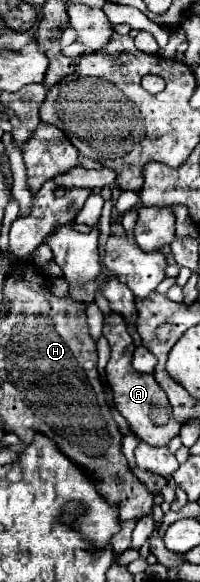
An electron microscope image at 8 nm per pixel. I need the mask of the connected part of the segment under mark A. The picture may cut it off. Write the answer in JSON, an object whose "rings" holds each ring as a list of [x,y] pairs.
{"rings":[[[110,314],[104,320],[104,330],[102,332],[108,338],[110,350],[112,350],[110,360],[108,360],[106,378],[108,378],[112,394],[114,394],[114,406],[116,406],[116,410],[128,420],[130,428],[134,430],[134,434],[142,442],[148,442],[150,446],[168,446],[168,442],[178,436],[180,424],[170,418],[170,414],[168,414],[170,408],[168,408],[166,394],[160,388],[160,384],[154,380],[154,376],[152,374],[136,372],[132,368],[130,360],[132,360],[132,354],[134,354],[134,340],[128,334],[124,318],[118,316],[118,314]]]}

